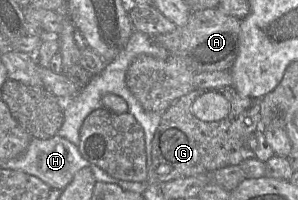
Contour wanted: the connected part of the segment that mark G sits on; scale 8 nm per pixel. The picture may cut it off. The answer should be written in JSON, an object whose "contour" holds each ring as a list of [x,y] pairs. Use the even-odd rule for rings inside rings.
{"contour":[[[233,86],[196,89],[177,99],[163,112],[152,140],[152,166],[157,182],[162,184],[200,173],[209,173],[255,158],[255,152],[249,147],[249,139],[255,137],[255,131],[260,128],[260,105],[261,99],[243,97]],[[209,91],[217,91],[230,103],[230,112],[222,120],[206,122],[191,113],[193,102]]]}

